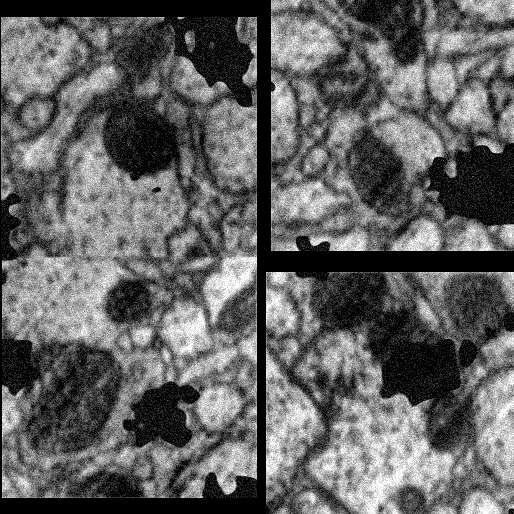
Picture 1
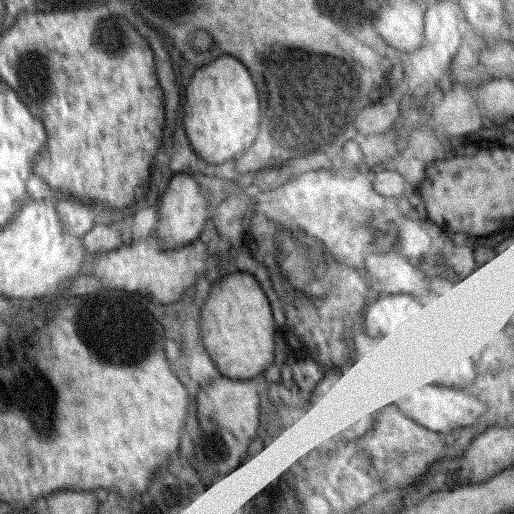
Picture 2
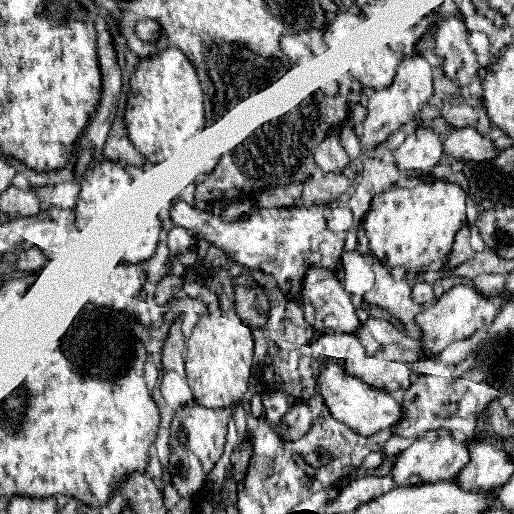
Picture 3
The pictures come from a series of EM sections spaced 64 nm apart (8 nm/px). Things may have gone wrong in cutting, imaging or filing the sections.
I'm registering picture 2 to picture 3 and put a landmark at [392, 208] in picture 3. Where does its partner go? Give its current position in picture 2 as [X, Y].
[450, 178]

